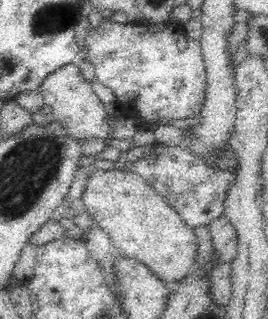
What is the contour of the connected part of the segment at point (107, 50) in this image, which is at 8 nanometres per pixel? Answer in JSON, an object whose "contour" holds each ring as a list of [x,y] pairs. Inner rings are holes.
{"contour":[[[104,19],[85,36],[84,50],[94,65],[96,79],[116,96],[119,116],[137,118],[140,130],[151,130],[156,120],[193,118],[204,108],[206,65],[200,41],[186,35],[182,23],[116,23]]]}

